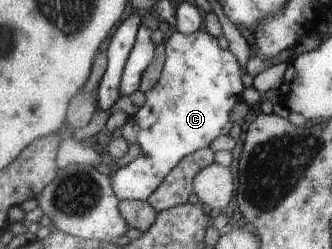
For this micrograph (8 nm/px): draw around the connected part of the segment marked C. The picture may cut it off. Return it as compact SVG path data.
M200 29L191 34L172 31L167 36L165 44L166 59L160 79L145 93L146 100L143 106L134 115L129 116L121 127L122 136L129 144L139 144L141 156L110 174L114 193L120 199L147 201L163 182L165 176L185 156L209 146L215 138L228 134L234 123L231 120L232 108L242 100L243 69L229 49L221 48L217 37L201 32Z

